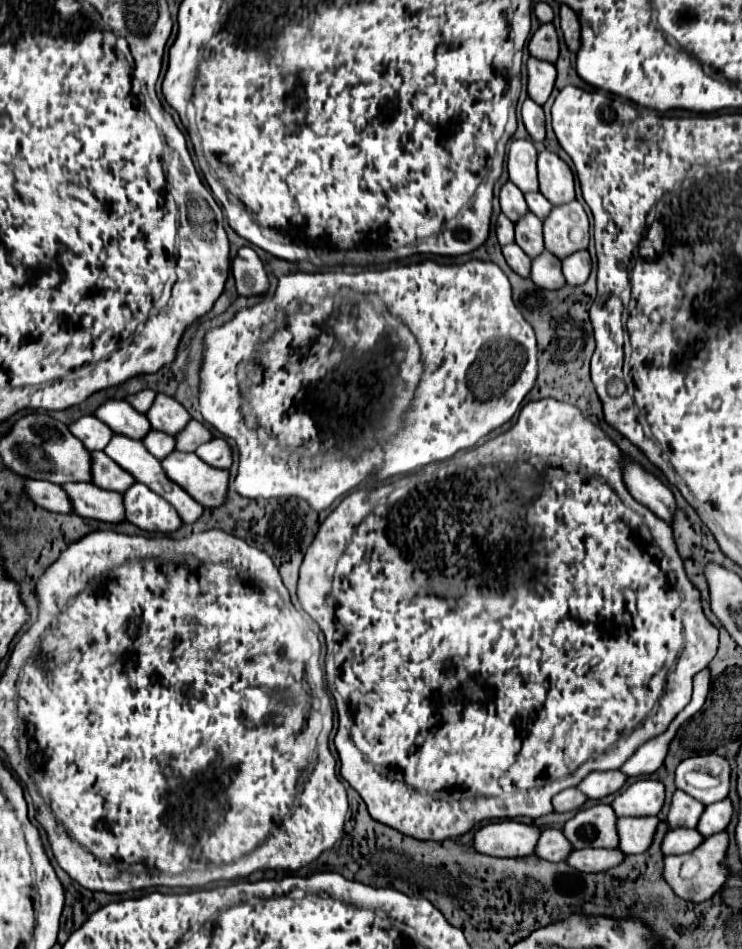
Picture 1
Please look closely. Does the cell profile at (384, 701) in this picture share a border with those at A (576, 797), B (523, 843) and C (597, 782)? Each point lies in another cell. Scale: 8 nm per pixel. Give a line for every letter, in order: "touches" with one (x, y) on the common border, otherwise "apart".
A: touches (557, 793)
B: touches (503, 818)
C: touches (613, 769)

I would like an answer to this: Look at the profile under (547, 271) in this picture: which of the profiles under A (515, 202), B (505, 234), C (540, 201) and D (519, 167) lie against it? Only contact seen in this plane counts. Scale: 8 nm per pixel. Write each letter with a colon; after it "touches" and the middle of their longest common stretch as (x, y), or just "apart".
A: apart
B: apart
C: apart
D: apart

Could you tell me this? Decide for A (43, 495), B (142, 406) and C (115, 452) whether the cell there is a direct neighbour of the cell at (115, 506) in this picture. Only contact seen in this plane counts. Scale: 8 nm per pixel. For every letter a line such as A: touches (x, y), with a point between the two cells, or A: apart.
A: touches (69, 498)
B: apart
C: apart

